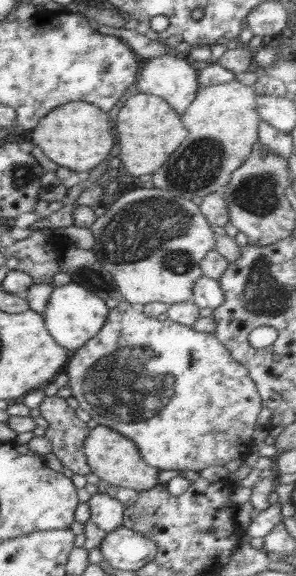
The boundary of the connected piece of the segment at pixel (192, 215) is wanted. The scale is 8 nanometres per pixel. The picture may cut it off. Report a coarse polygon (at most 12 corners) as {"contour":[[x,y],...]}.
{"contour":[[128,190],[90,248],[131,304],[184,303],[216,235],[199,205]]}

